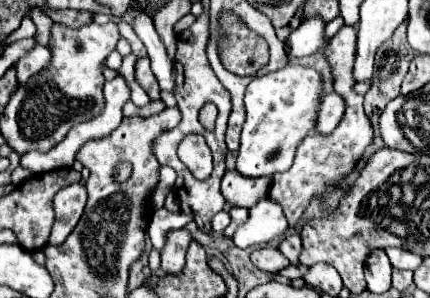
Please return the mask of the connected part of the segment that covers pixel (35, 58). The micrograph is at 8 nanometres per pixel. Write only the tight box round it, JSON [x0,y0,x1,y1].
[16,46,50,84]

